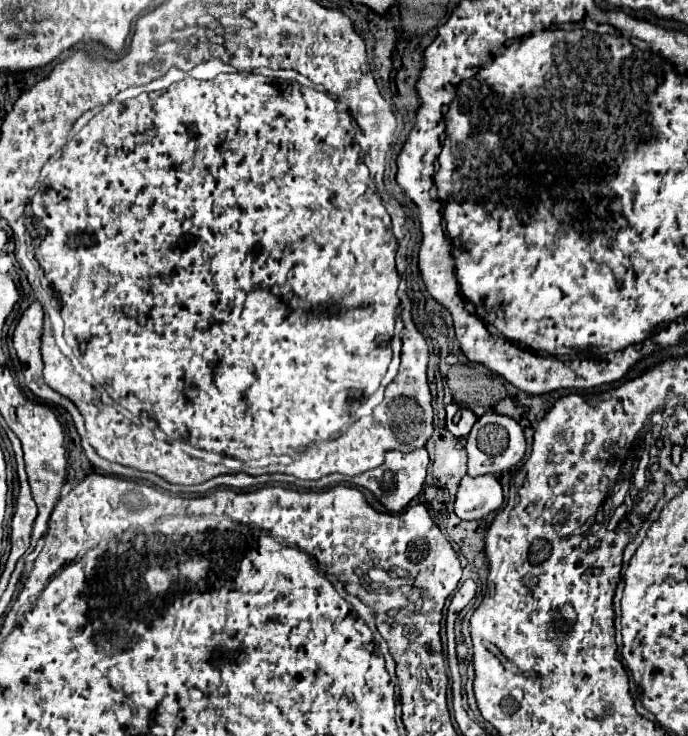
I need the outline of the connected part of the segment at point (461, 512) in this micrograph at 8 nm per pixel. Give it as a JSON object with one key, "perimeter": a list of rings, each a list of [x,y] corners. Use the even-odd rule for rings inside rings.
{"perimeter":[[[464,476],[454,500],[454,512],[460,520],[482,520],[502,504],[502,486],[494,476]]]}

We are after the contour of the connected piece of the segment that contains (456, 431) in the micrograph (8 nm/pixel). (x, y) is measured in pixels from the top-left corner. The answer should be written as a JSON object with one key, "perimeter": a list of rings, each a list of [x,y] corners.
{"perimeter":[[[456,404],[446,406],[446,428],[456,438],[468,436],[472,426],[474,426],[474,422],[476,422],[476,416],[468,408],[460,408]]]}

